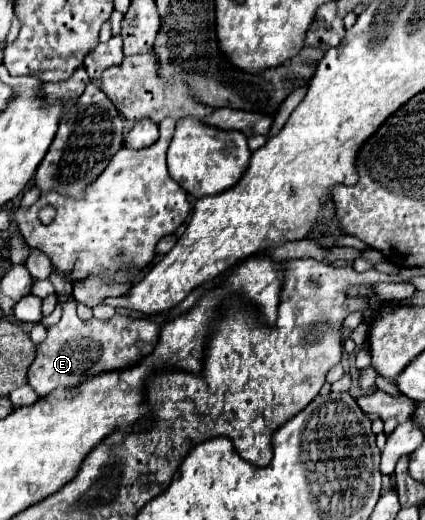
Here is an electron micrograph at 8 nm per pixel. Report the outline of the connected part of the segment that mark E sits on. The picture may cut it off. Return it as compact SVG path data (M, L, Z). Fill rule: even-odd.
M61 298L63 316L55 326L47 328L47 338L43 344L37 344L37 356L29 366L29 386L37 392L39 398L45 398L55 388L75 388L87 378L101 376L107 372L121 372L139 364L149 356L159 342L159 324L149 318L131 318L115 314L109 320L81 320L75 312L75 302Z

